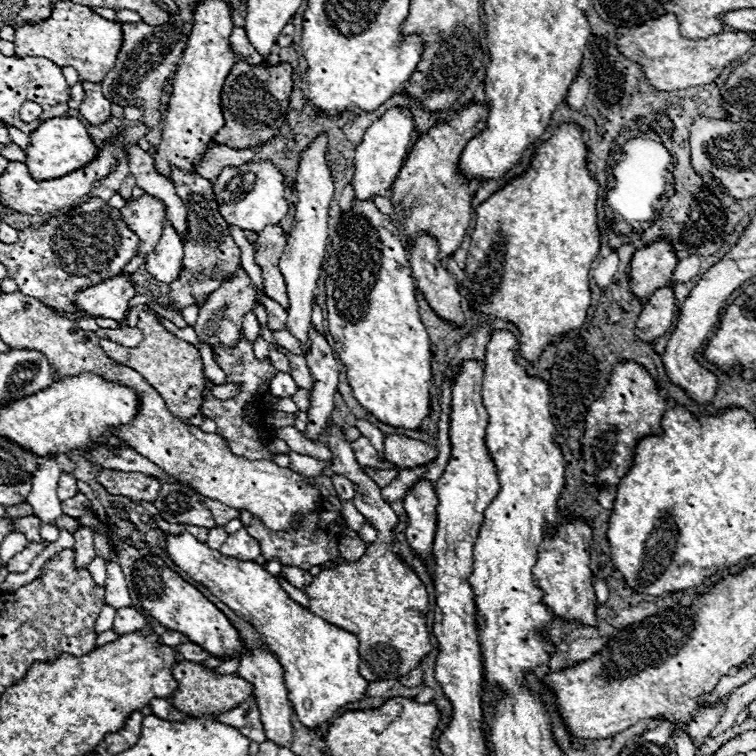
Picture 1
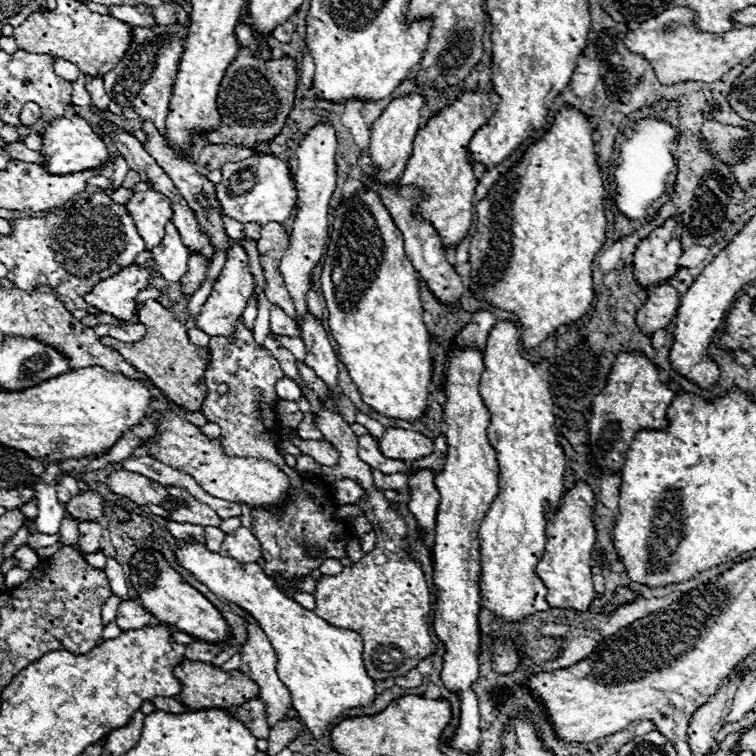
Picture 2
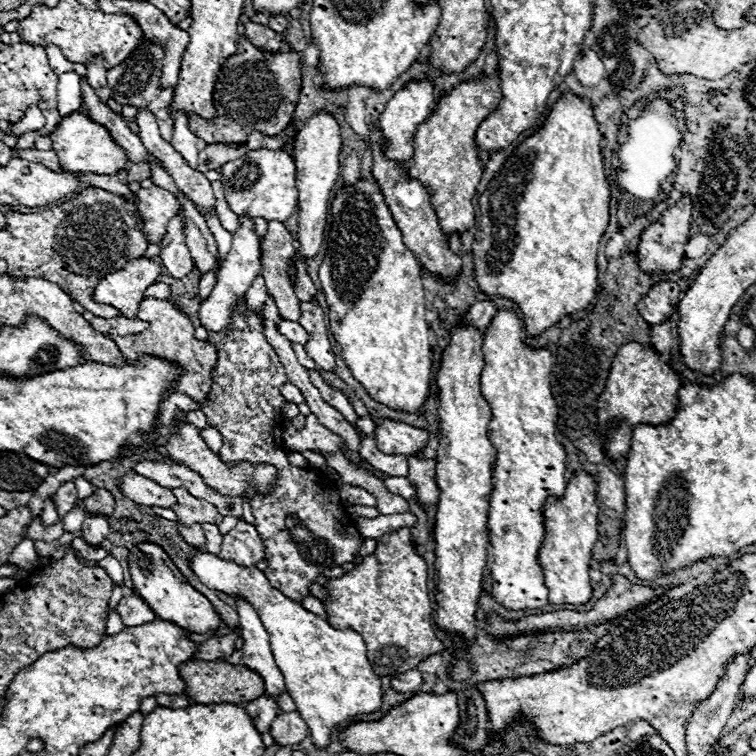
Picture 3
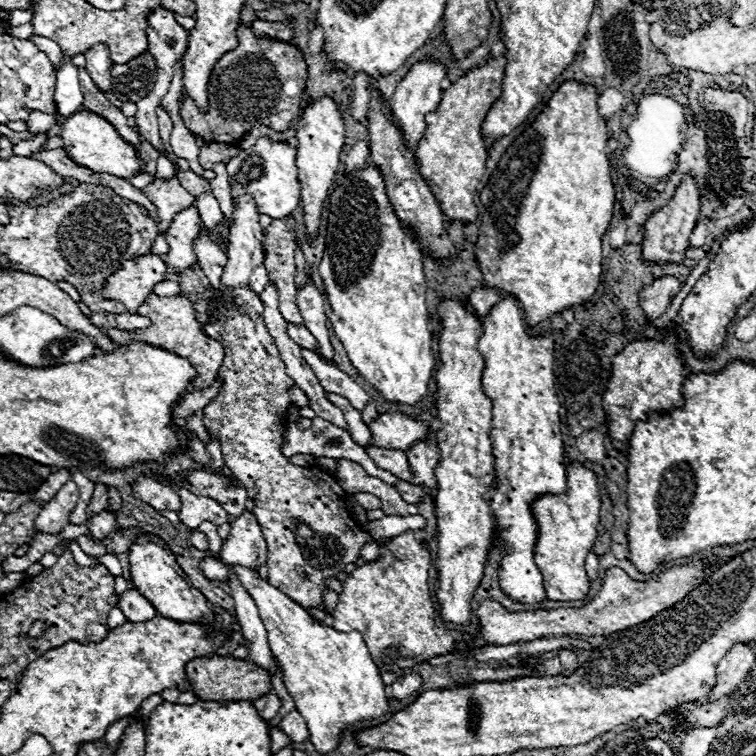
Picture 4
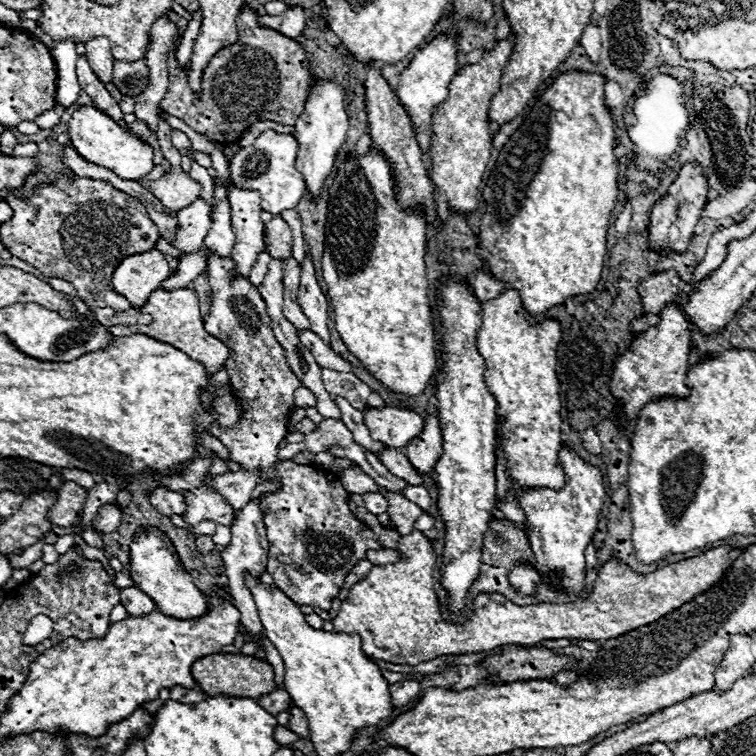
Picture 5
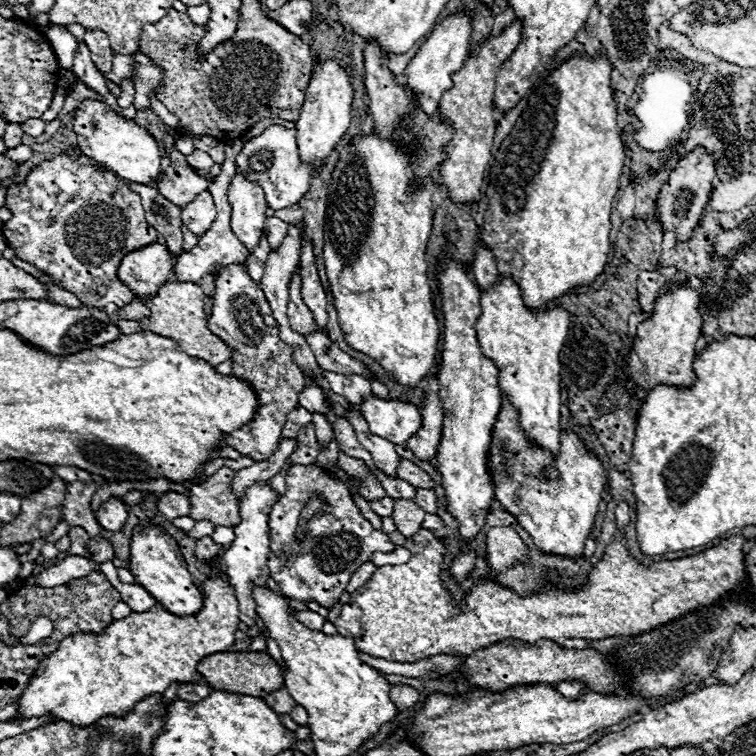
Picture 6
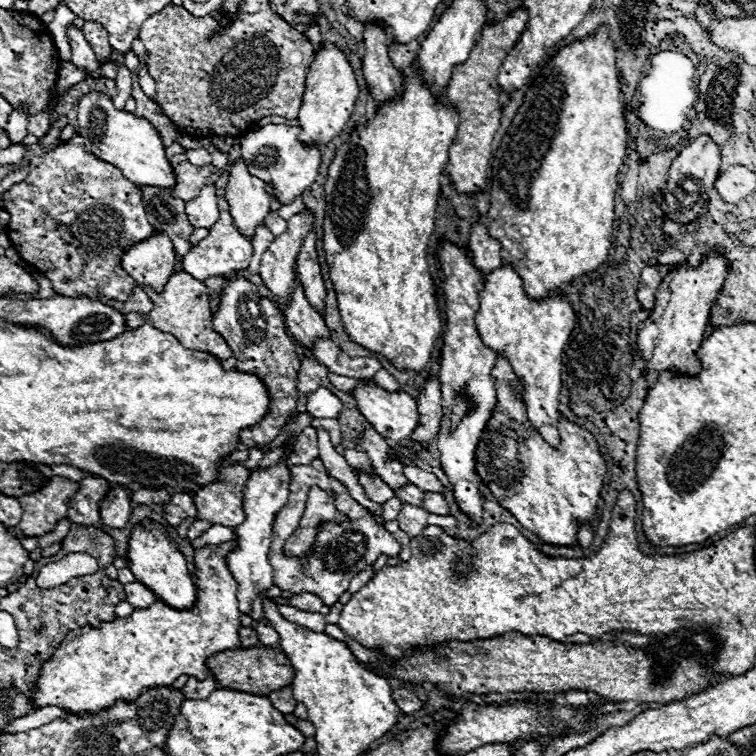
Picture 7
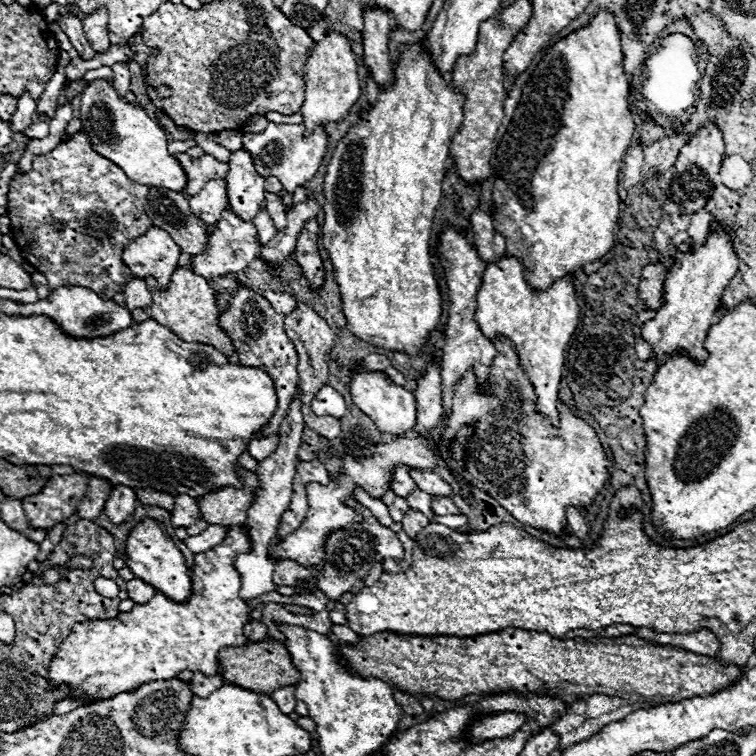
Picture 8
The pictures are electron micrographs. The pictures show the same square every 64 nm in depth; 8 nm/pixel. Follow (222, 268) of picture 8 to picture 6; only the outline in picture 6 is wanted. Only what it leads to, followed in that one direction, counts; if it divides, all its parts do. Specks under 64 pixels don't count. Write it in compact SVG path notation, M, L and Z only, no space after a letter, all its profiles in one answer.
M232 140L224 146L224 152L226 152L226 160L222 164L222 172L214 178L214 182L208 186L212 198L214 198L214 206L216 206L216 222L214 226L198 240L198 244L184 252L182 256L178 256L176 260L176 266L174 266L174 278L178 282L198 282L202 276L206 274L212 274L216 266L228 266L228 264L242 264L246 262L246 248L242 246L242 242L236 238L236 234L232 232L230 228L230 202L228 202L227 192L229 184L236 174L236 168L234 168L234 162L236 162L236 156L240 154L242 150L242 140Z

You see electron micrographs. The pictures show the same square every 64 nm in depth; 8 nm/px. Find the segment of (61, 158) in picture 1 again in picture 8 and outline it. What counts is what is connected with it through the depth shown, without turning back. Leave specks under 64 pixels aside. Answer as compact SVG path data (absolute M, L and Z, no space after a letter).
M94 80L80 98L80 118L82 130L86 132L92 148L116 162L128 174L128 178L146 186L168 186L168 190L184 190L186 176L174 156L168 154L168 138L166 132L152 120L144 110L134 104L126 104L118 98L116 90L102 80Z

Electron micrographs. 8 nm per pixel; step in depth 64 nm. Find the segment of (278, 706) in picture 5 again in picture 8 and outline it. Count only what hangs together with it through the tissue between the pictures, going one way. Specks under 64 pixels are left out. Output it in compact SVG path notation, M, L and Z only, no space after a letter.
M286 686L286 688L278 688L276 692L270 694L272 700L278 702L280 710L284 714L290 714L294 712L294 706L296 706L296 694L294 694L294 686Z

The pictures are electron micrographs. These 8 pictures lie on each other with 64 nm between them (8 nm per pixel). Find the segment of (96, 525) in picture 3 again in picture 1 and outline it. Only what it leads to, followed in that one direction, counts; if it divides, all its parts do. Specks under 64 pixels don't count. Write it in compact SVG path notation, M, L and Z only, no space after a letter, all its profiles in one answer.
M78 528L78 532L74 534L74 560L78 568L86 568L94 558L94 540L92 540L92 530L90 528Z

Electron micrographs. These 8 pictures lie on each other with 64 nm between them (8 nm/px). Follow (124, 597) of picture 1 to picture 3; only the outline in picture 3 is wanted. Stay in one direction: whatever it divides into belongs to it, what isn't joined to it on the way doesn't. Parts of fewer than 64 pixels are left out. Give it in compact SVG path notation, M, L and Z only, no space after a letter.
M106 556L102 562L98 562L98 566L102 566L104 570L108 570L108 576L112 578L114 586L124 586L124 574L122 574L122 566L114 556Z

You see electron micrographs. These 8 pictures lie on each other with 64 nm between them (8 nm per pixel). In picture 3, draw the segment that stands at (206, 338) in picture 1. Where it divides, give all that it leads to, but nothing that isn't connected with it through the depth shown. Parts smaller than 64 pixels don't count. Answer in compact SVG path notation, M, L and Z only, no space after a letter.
M240 218L240 228L236 234L232 234L232 248L230 254L226 256L226 262L222 264L222 270L218 274L218 282L212 290L212 294L202 302L198 310L200 324L206 330L212 332L224 332L232 320L232 310L238 306L238 302L244 298L248 288L252 286L254 278L260 274L262 262L260 262L260 238L254 234L254 224L252 218Z

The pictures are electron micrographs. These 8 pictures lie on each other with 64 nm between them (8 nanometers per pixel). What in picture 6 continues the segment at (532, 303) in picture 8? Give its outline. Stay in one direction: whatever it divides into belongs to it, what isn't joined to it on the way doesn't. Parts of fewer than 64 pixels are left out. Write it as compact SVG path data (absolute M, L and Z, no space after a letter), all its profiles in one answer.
M500 276L498 284L480 298L482 314L476 334L482 352L498 368L498 390L518 410L518 424L540 448L558 454L560 450L560 350L568 334L568 312L542 308L532 312L524 306L522 292L512 278Z

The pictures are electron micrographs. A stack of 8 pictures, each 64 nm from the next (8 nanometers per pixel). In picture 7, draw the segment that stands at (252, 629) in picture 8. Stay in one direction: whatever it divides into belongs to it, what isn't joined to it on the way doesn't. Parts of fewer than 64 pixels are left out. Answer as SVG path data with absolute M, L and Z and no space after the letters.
M240 628L240 648L252 648L258 644L258 634L252 628Z

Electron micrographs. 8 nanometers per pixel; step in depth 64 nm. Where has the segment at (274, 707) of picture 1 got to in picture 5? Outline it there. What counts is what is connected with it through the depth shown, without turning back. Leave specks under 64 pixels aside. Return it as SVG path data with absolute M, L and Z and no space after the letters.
M252 500L248 502L238 514L236 514L236 520L232 522L232 540L230 544L222 550L222 562L224 568L226 568L226 576L228 578L228 593L234 598L234 606L240 610L240 624L246 628L248 634L254 636L254 642L258 644L258 650L256 650L256 658L260 660L266 660L266 654L264 654L264 648L262 648L262 636L264 636L264 628L262 628L262 622L260 622L260 616L258 616L258 610L256 610L256 604L252 600L252 594L250 590L246 588L244 584L244 572L252 574L254 578L258 578L264 570L266 570L266 558L268 558L268 540L266 540L266 530L264 530L264 522L262 522L262 510L258 506L258 500Z

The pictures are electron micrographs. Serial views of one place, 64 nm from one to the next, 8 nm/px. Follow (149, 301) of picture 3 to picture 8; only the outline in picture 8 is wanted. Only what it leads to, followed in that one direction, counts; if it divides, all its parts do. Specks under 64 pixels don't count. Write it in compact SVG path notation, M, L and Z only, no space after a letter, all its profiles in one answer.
M182 266L172 274L172 280L166 290L158 290L154 280L146 280L146 284L148 284L148 290L150 290L152 302L154 302L150 308L144 310L148 318L156 320L162 326L168 326L184 342L204 342L204 344L216 346L216 350L220 350L224 356L234 354L234 346L232 346L230 338L226 336L226 332L222 328L218 328L220 310L216 306L214 290L206 278L200 278L192 270L188 270L188 266Z

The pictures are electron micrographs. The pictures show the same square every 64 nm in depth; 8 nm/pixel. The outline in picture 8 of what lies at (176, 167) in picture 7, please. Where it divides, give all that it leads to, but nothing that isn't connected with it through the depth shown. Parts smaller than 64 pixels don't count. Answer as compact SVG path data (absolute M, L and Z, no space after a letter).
M178 154L176 160L180 162L180 166L186 174L186 190L182 192L184 196L194 196L212 178L226 178L226 174L228 174L228 164L214 160L210 154L206 154L204 158L198 158L194 162L188 154Z

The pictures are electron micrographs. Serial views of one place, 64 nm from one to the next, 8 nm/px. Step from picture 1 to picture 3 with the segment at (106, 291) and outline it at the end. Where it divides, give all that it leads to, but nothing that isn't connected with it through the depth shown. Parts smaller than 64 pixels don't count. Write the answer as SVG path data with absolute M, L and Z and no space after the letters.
M138 258L128 262L124 270L108 274L96 286L92 300L98 304L110 304L120 310L124 318L134 318L144 298L144 290L156 284L162 274L162 266L150 258Z

